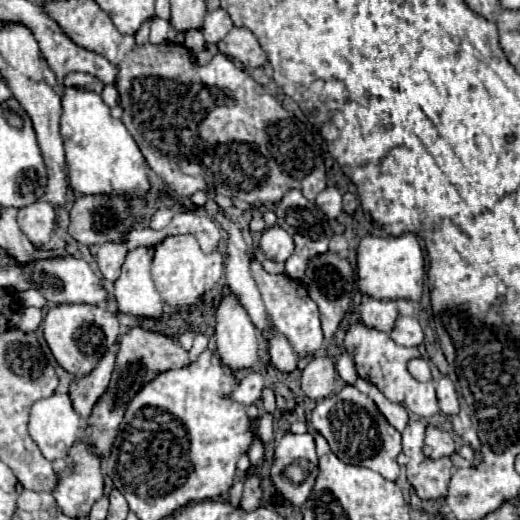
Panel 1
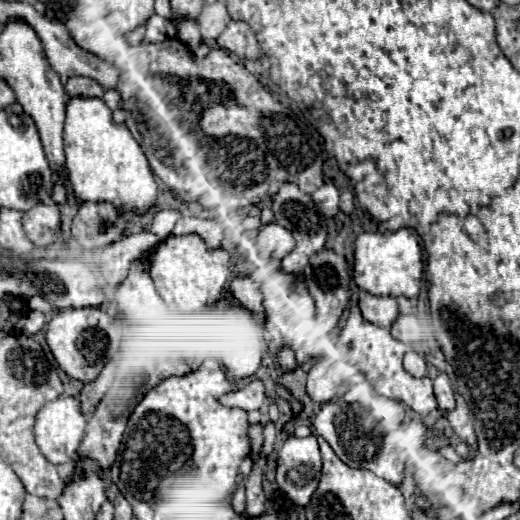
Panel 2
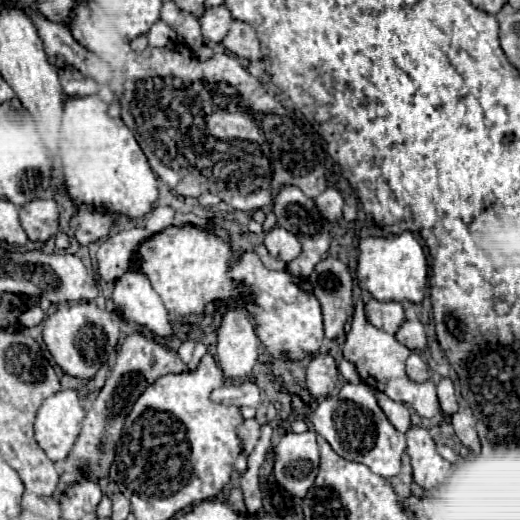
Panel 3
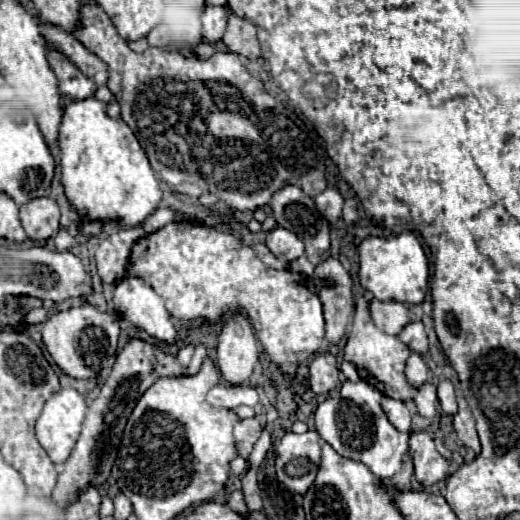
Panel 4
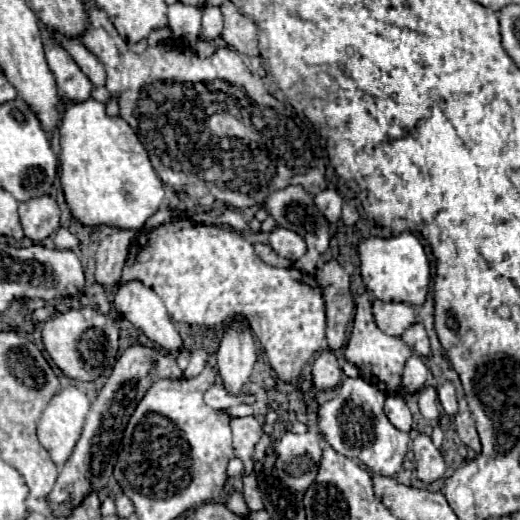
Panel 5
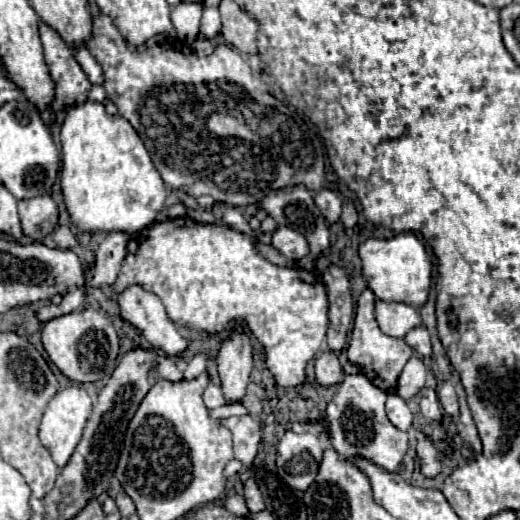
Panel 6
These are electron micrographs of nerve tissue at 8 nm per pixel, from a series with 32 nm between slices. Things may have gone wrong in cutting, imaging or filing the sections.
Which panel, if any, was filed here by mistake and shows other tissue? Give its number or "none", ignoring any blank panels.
none

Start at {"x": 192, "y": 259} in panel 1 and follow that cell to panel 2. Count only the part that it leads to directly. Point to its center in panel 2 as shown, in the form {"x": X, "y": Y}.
{"x": 188, "y": 277}

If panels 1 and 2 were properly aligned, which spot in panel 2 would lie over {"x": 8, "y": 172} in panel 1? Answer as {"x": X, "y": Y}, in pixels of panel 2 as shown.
{"x": 11, "y": 176}

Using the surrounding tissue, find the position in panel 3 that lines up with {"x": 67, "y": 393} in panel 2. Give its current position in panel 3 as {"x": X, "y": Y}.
{"x": 64, "y": 389}

